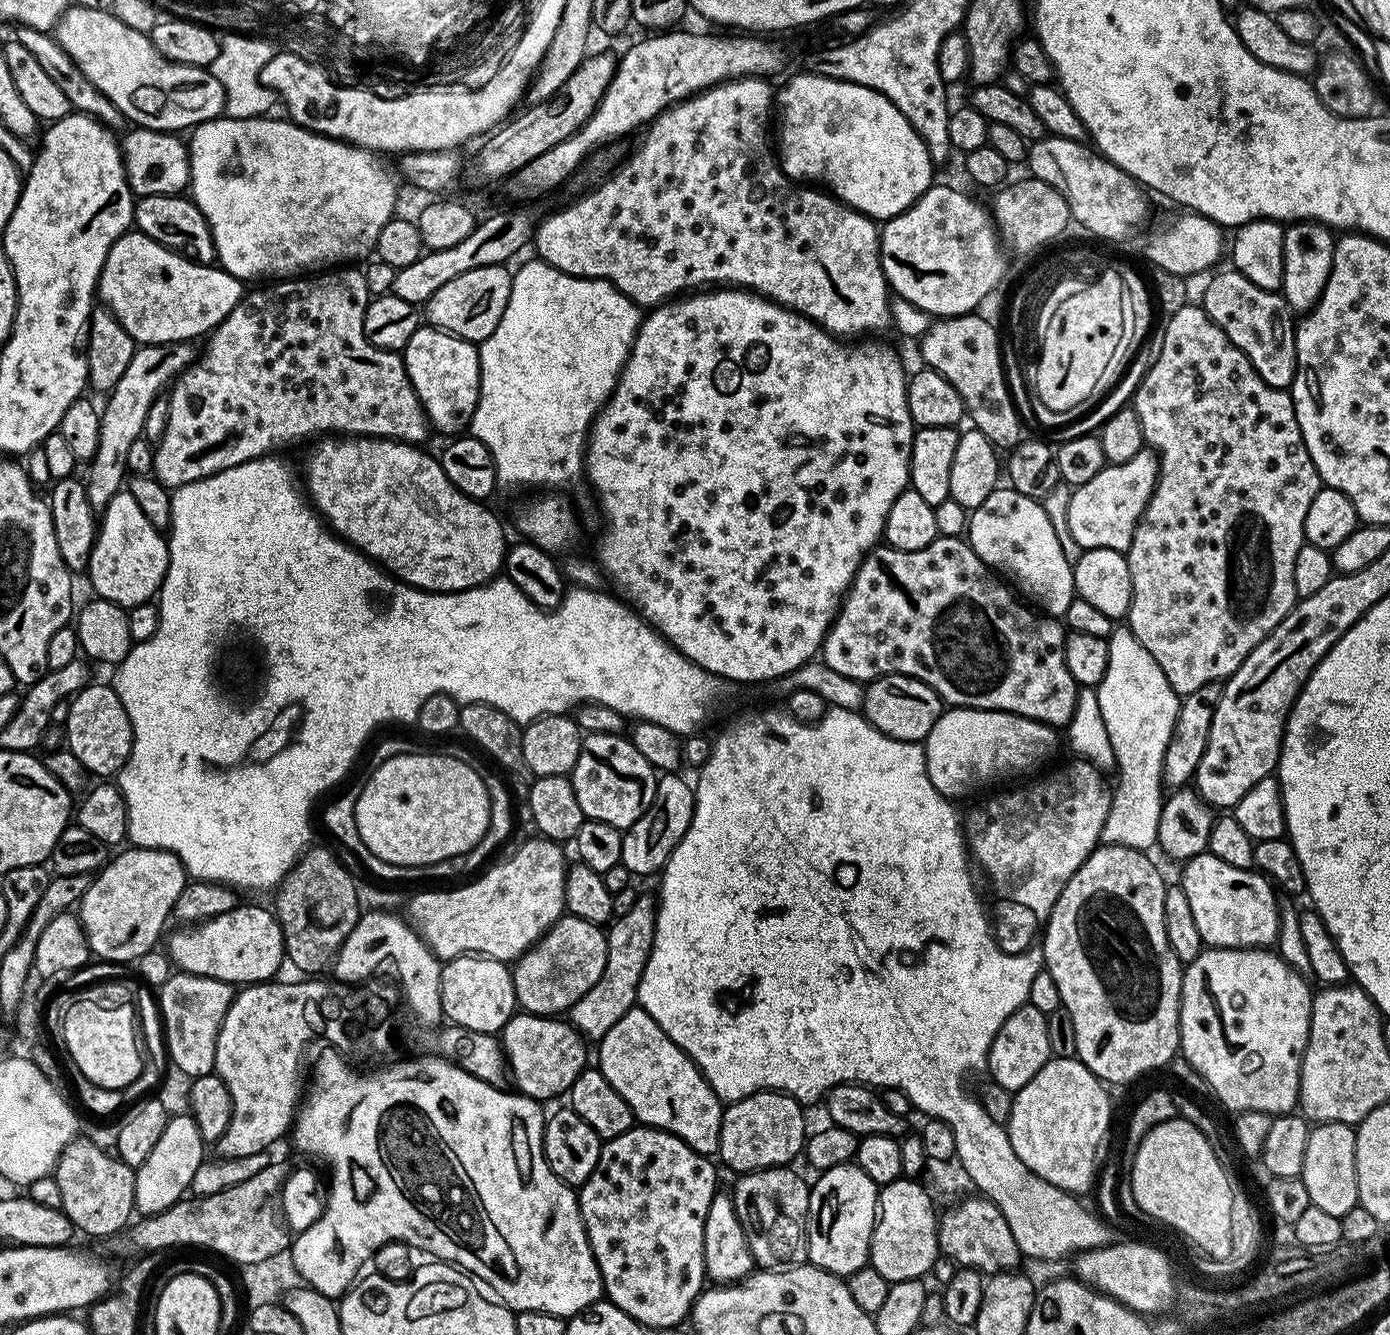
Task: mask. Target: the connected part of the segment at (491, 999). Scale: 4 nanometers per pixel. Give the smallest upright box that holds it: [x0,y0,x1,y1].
[440,954,517,1033]

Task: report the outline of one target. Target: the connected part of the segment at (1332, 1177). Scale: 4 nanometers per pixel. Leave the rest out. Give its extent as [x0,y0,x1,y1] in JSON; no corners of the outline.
[1299,1122,1358,1217]

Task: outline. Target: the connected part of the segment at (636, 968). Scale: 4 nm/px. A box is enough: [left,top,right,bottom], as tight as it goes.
[570,894,657,1042]

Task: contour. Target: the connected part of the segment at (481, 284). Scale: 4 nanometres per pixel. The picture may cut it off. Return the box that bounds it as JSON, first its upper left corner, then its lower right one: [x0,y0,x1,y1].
[422,264,512,342]

